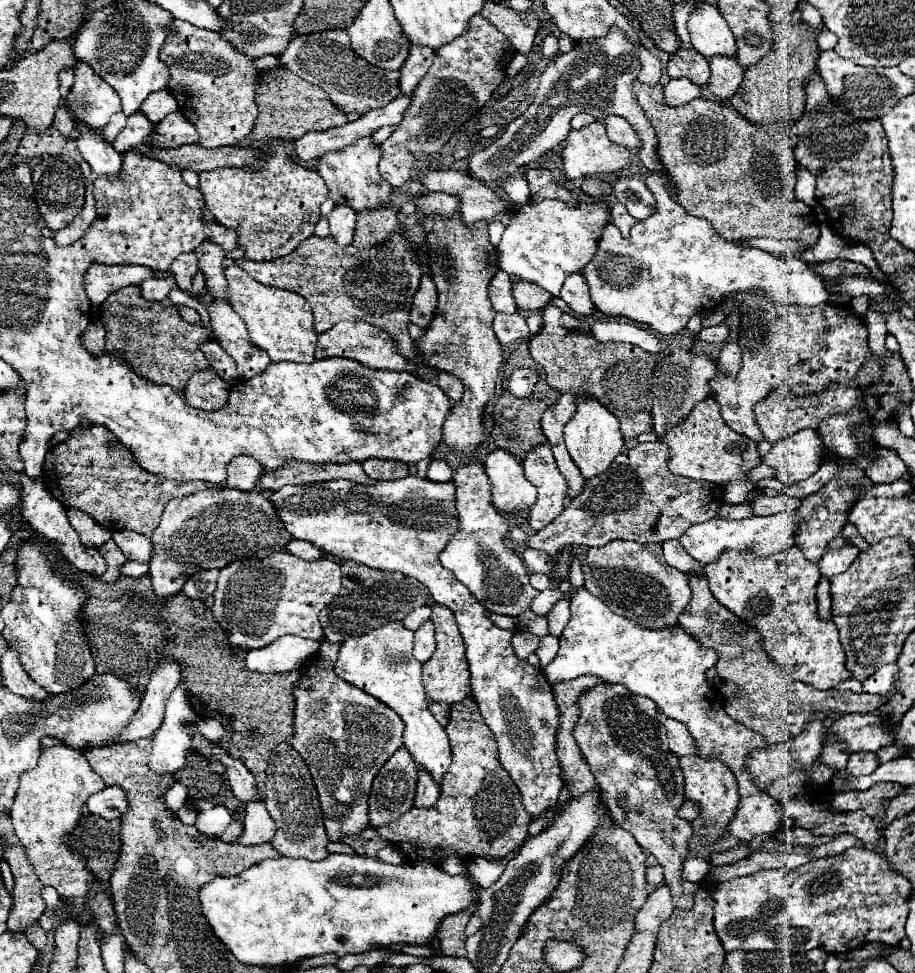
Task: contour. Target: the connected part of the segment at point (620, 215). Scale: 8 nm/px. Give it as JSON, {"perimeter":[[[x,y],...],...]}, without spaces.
{"perimeter":[[[617,202],[611,209],[612,224],[620,228],[622,236],[628,236],[630,228],[636,224],[634,218],[630,218],[630,214],[626,212],[626,208],[622,203]]]}

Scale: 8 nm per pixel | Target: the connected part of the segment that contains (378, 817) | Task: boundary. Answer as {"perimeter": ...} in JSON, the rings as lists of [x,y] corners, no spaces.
{"perimeter":[[[404,748],[396,750],[390,760],[380,768],[372,782],[372,792],[370,792],[370,826],[386,826],[394,818],[400,818],[414,806],[414,794],[416,794],[416,778],[418,772],[414,768],[414,760],[410,752]]]}

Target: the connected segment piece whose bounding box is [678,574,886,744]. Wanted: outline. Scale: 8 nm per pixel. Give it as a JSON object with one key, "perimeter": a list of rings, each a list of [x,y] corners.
{"perimeter":[[[688,574],[688,586],[692,590],[692,598],[684,612],[678,616],[680,626],[688,630],[694,638],[698,638],[704,646],[714,648],[720,658],[716,664],[718,676],[734,682],[740,688],[738,698],[730,698],[726,702],[726,712],[730,718],[742,722],[754,732],[760,732],[770,744],[786,742],[790,736],[798,736],[806,726],[808,718],[816,714],[866,714],[884,706],[886,700],[882,696],[872,696],[866,692],[832,692],[832,690],[816,690],[806,686],[804,682],[790,682],[782,668],[774,664],[760,644],[760,636],[748,624],[738,620],[730,610],[726,610],[708,590],[706,576]]]}

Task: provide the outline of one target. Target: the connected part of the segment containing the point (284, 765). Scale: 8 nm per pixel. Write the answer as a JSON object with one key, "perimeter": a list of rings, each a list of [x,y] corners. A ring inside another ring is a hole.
{"perimeter":[[[280,744],[272,750],[268,768],[266,768],[266,796],[264,796],[266,810],[274,818],[278,830],[272,838],[272,846],[290,858],[306,858],[306,860],[322,860],[326,858],[326,844],[328,834],[322,822],[322,810],[318,802],[318,794],[308,772],[306,762],[300,758],[290,744]]]}

